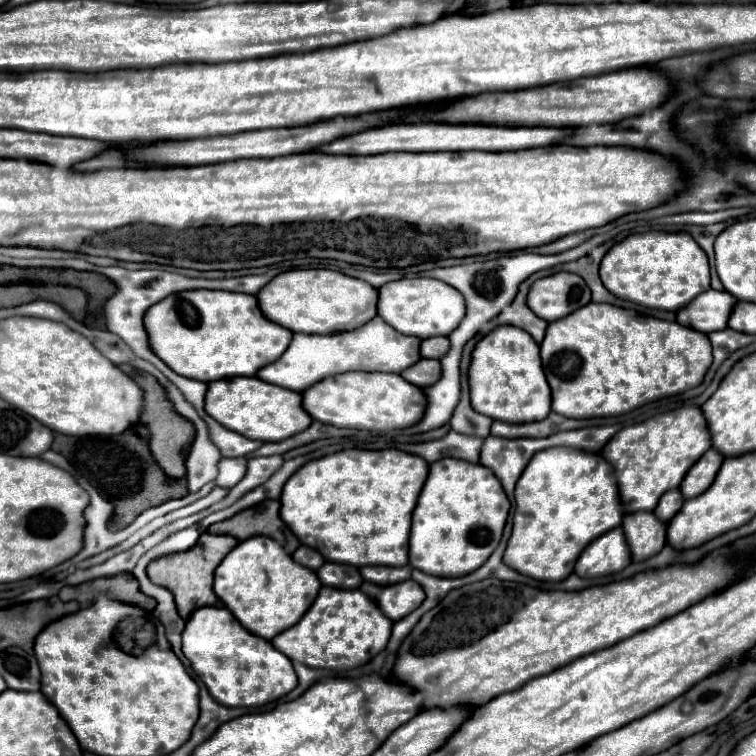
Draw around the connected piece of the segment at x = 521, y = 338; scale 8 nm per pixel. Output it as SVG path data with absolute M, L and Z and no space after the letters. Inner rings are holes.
M499 325L477 341L469 365L469 391L471 407L499 421L539 421L551 411L551 389L541 367L539 345L523 329L511 325Z

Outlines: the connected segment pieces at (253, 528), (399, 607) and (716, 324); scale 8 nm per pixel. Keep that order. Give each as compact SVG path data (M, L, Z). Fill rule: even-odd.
M265 499L263 503L243 509L225 521L213 523L207 531L219 535L233 535L239 541L253 535L267 535L279 541L281 547L285 547L289 553L293 553L301 545L295 533L291 533L279 517L279 501L273 499Z
M413 579L401 581L399 585L371 585L365 581L361 591L367 593L391 621L403 619L425 599L423 587Z
M707 289L707 293L701 293L687 305L687 309L679 309L677 319L681 325L691 327L701 333L713 333L727 327L731 309L735 305L735 297L727 291L715 291Z

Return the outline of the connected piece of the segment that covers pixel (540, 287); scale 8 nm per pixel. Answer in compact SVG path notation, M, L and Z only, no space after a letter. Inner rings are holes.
M567 271L537 279L527 293L529 309L549 323L573 313L589 301L591 291L585 281L579 275Z

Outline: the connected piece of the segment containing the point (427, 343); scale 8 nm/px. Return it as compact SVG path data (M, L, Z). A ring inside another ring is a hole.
M429 337L421 341L419 353L421 357L429 357L429 359L441 359L449 349L449 339L447 337ZM441 353L441 355L437 355Z

